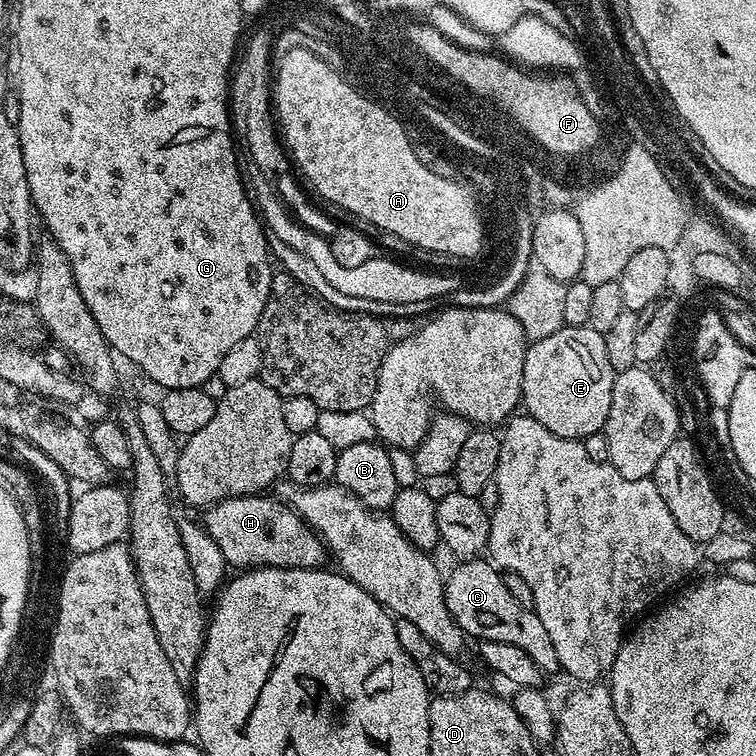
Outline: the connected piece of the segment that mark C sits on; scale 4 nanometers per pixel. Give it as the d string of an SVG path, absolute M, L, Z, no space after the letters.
M468 558L457 564L460 565L452 573L447 573L444 597L454 622L458 622L465 637L476 636L477 641L506 642L510 646L518 646L518 650L526 650L526 654L534 658L541 673L559 673L558 650L554 650L554 642L550 642L550 633L533 609L521 606L510 590L506 590L501 569L484 558Z

